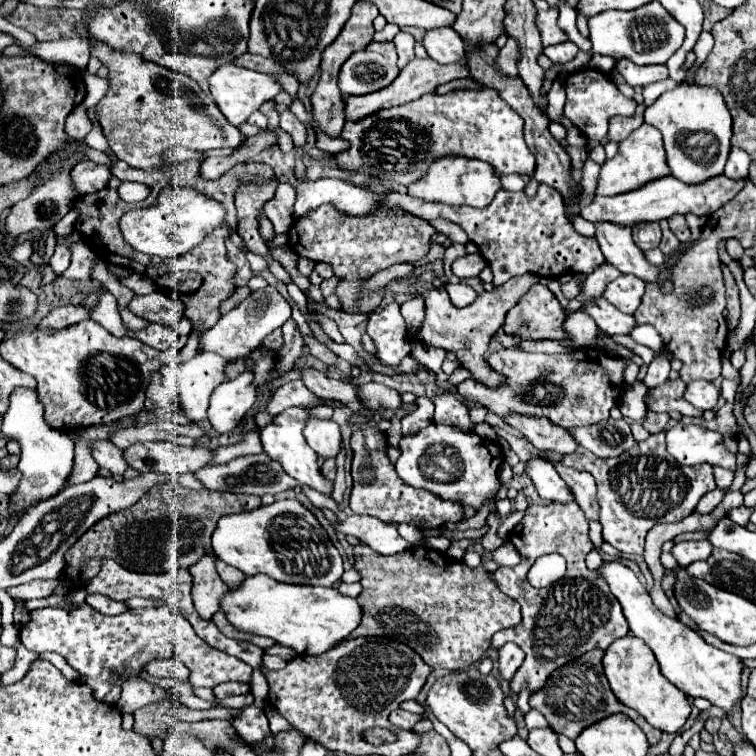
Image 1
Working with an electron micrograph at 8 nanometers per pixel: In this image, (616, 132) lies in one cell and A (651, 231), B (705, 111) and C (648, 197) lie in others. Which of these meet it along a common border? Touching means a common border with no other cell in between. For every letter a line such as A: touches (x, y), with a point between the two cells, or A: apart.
A: apart
B: touches (642, 115)
C: apart

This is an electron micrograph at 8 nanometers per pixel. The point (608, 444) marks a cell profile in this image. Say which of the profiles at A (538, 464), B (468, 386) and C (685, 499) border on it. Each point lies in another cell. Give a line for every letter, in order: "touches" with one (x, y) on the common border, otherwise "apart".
A: apart
B: touches (589, 425)
C: touches (605, 458)

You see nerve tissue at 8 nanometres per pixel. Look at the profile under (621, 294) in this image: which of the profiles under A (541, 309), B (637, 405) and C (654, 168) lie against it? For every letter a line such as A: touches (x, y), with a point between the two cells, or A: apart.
A: apart
B: apart
C: apart

